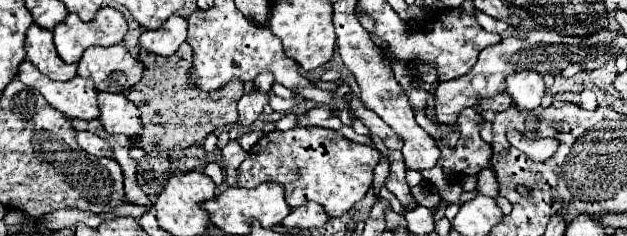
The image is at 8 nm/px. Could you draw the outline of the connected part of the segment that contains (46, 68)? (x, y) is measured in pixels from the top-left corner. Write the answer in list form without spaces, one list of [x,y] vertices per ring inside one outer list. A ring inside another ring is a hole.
[[[35,23],[27,31],[25,39],[25,51],[27,59],[49,79],[53,81],[69,81],[77,75],[77,65],[61,63],[57,49],[53,45],[53,33],[43,31]]]

